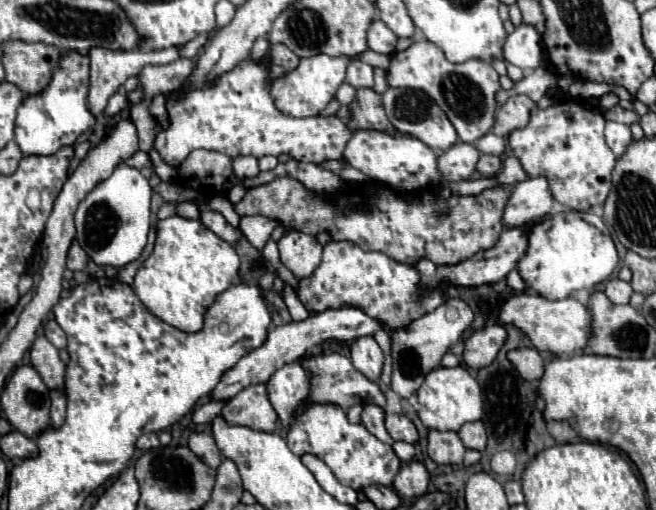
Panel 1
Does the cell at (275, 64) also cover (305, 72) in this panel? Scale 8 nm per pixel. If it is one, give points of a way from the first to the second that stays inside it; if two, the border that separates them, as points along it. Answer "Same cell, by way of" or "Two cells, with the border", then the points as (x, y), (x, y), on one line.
Two cells, with the border (300, 59), (299, 65), (293, 72), (289, 72), (287, 76), (275, 80), (275, 83), (272, 85), (272, 95), (277, 106)

